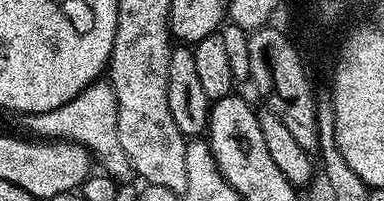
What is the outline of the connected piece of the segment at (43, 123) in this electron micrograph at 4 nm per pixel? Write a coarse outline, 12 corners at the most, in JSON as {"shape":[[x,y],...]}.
{"shape":[[99,79],[21,118],[38,139],[73,141],[115,182],[135,176],[120,147],[114,89]]}

